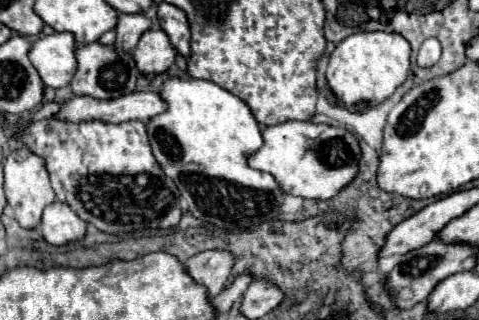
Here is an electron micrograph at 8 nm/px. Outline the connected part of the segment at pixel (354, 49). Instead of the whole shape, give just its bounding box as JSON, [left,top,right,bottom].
[327,32,411,106]

